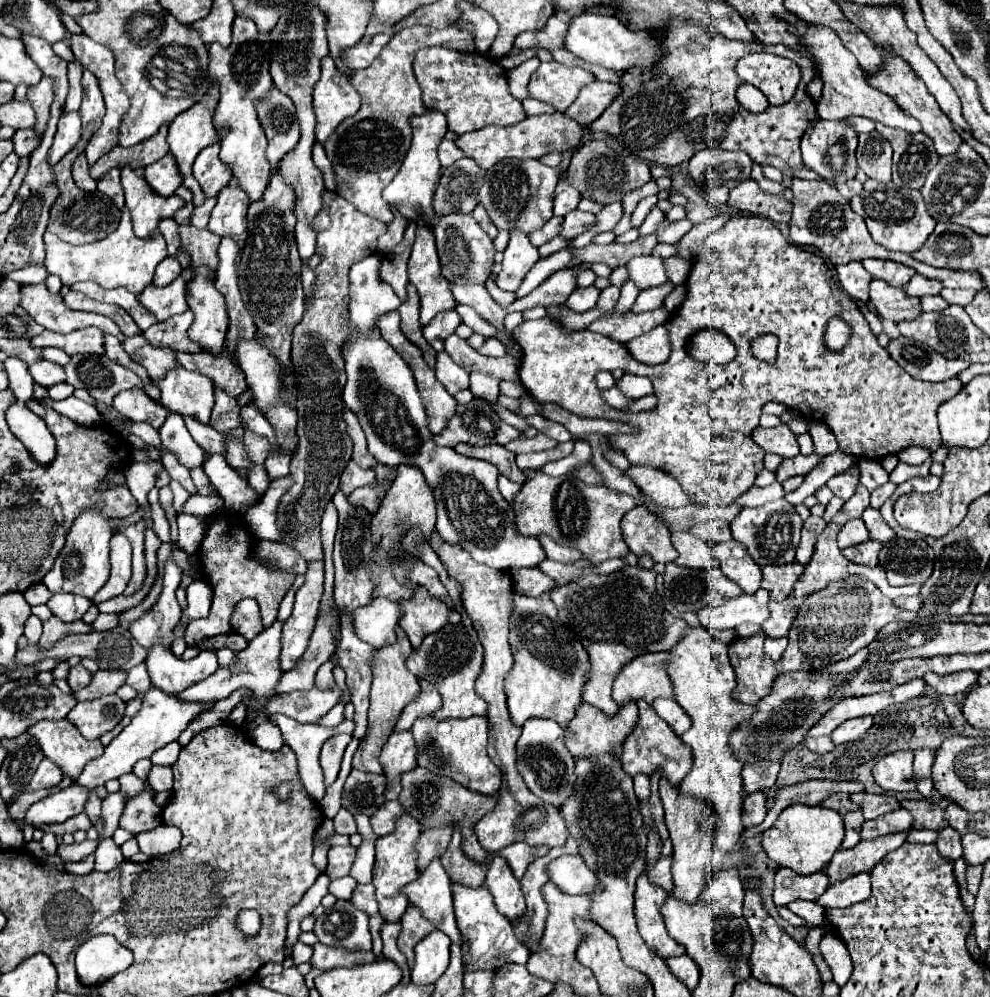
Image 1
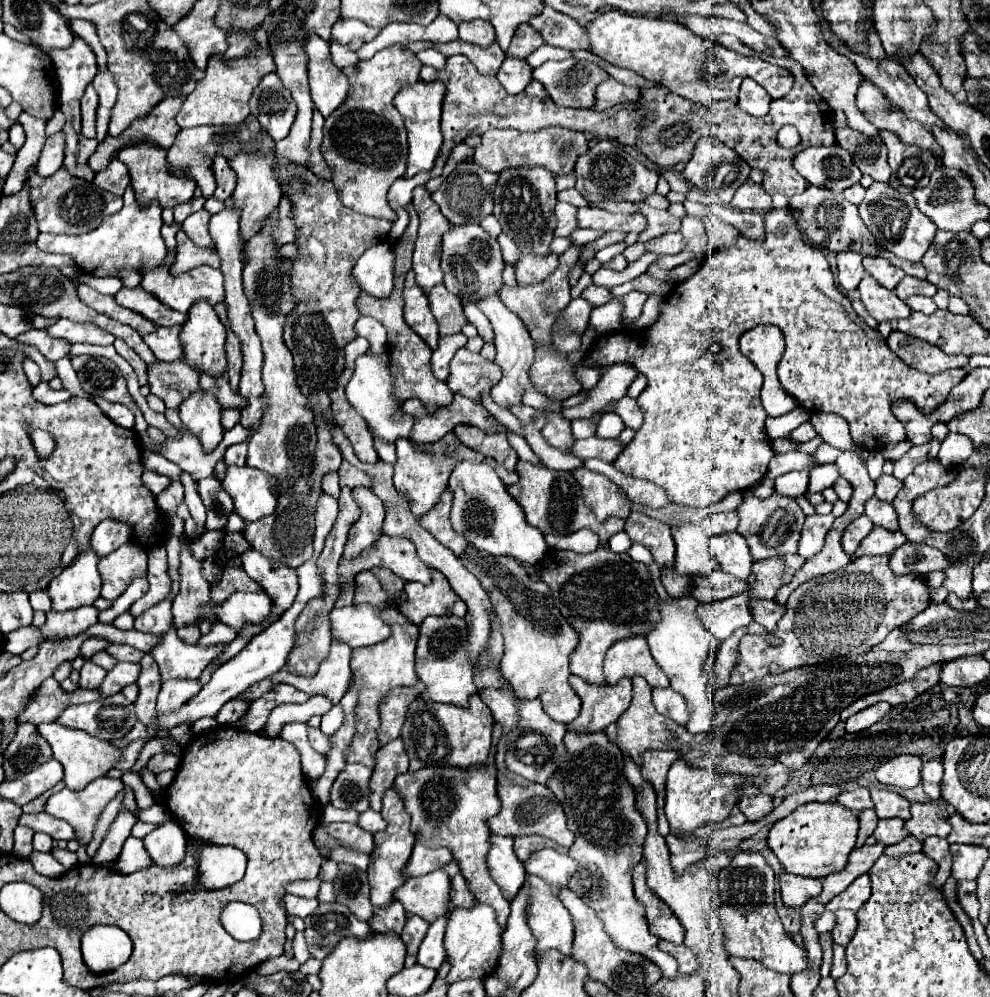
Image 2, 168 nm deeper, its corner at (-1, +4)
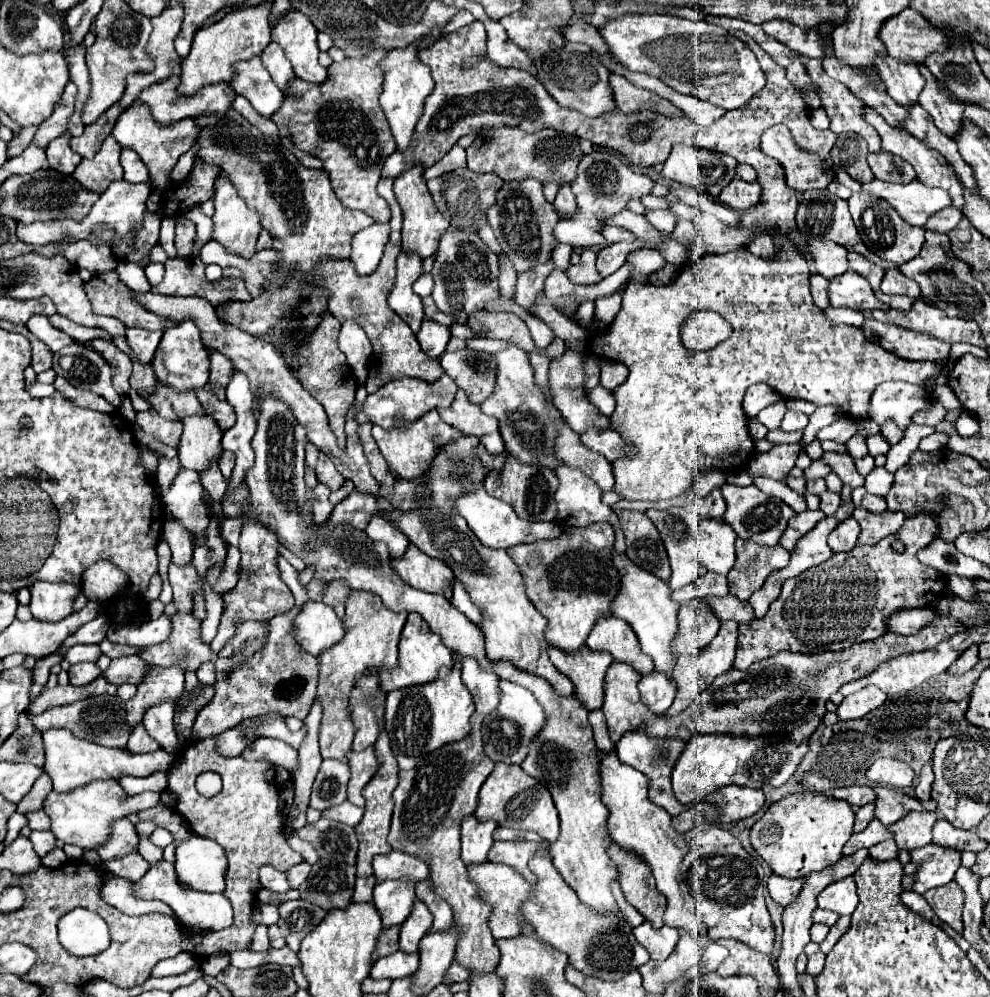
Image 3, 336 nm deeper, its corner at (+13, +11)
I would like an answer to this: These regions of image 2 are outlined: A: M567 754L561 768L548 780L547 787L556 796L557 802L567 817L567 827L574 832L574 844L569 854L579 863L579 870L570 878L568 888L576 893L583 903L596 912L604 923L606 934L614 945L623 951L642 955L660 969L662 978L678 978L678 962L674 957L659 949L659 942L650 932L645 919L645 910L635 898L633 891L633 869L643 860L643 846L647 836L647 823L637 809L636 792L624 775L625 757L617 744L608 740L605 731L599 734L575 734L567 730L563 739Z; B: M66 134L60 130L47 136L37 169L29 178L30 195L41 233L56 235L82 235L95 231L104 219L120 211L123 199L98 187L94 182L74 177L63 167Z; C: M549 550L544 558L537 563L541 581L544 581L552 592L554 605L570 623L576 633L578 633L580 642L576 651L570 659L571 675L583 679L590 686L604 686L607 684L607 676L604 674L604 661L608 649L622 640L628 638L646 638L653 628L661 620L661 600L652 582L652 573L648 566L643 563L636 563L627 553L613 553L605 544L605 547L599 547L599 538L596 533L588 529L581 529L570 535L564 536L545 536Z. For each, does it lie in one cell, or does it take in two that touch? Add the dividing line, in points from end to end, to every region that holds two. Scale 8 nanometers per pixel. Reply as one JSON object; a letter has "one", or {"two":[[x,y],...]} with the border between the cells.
{"A":"one","B":{"two":[[62,167],[60,166],[47,176],[41,176],[36,172]]},"C":{"two":[[599,548],[585,553],[567,549],[549,549]]}}

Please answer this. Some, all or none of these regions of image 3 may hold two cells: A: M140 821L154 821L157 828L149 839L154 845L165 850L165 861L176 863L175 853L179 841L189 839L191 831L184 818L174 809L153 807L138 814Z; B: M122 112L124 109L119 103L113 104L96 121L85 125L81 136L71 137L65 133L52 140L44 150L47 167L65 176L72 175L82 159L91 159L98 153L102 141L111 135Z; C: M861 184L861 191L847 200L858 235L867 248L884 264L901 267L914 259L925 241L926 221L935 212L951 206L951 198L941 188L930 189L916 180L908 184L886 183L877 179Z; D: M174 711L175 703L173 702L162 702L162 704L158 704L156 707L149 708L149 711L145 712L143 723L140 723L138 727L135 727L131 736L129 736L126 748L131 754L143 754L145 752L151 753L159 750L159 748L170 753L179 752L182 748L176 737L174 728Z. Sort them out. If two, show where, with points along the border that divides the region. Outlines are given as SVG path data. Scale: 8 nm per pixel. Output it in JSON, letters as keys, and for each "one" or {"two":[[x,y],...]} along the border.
{"A":{"two":[[157,827],[163,827],[173,837],[170,844],[164,849]]},"B":{"two":[[71,137],[68,142],[69,147],[83,158]]},"C":{"two":[[862,190],[876,198],[883,199],[908,223],[922,227]]},"D":{"two":[[143,723],[142,725],[146,733],[159,747]]}}

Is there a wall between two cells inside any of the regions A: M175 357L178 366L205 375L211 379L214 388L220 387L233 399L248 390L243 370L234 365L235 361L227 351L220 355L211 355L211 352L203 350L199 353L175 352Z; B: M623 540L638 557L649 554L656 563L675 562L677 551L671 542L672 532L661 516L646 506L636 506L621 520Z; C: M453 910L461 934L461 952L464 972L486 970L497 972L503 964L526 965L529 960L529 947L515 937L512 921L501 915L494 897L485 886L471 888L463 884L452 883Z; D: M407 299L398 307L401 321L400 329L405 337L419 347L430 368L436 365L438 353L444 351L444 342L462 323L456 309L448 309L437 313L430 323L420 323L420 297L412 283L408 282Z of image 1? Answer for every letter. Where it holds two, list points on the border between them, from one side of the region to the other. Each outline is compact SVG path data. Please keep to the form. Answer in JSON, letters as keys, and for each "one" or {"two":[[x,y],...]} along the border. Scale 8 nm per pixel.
{"A":"one","B":"one","C":"one","D":{"two":[[422,326],[424,338],[437,353]]}}

